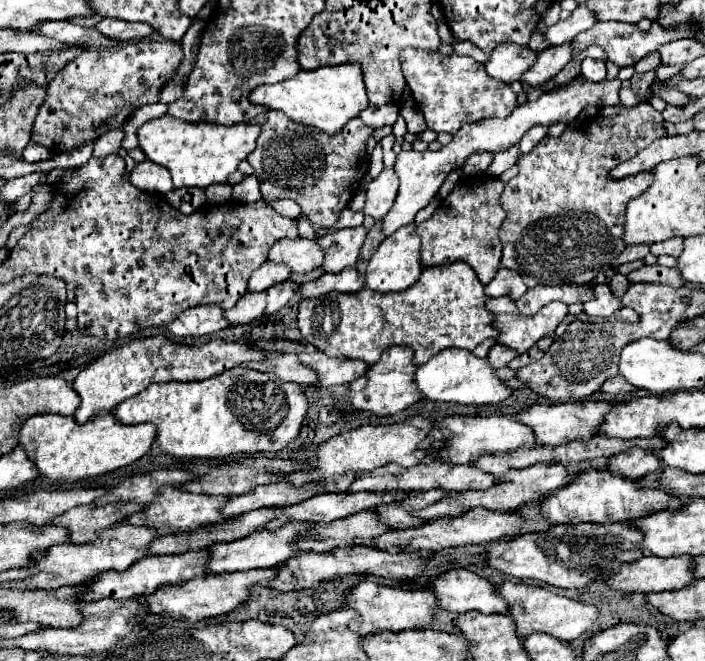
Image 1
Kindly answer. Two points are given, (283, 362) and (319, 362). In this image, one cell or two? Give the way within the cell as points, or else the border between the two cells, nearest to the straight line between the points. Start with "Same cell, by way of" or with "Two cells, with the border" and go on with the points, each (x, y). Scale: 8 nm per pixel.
Two cells, with the border (297, 355), (299, 363), (301, 363), (301, 365), (305, 365), (305, 367), (310, 367), (317, 374), (317, 382), (314, 382), (313, 385)

